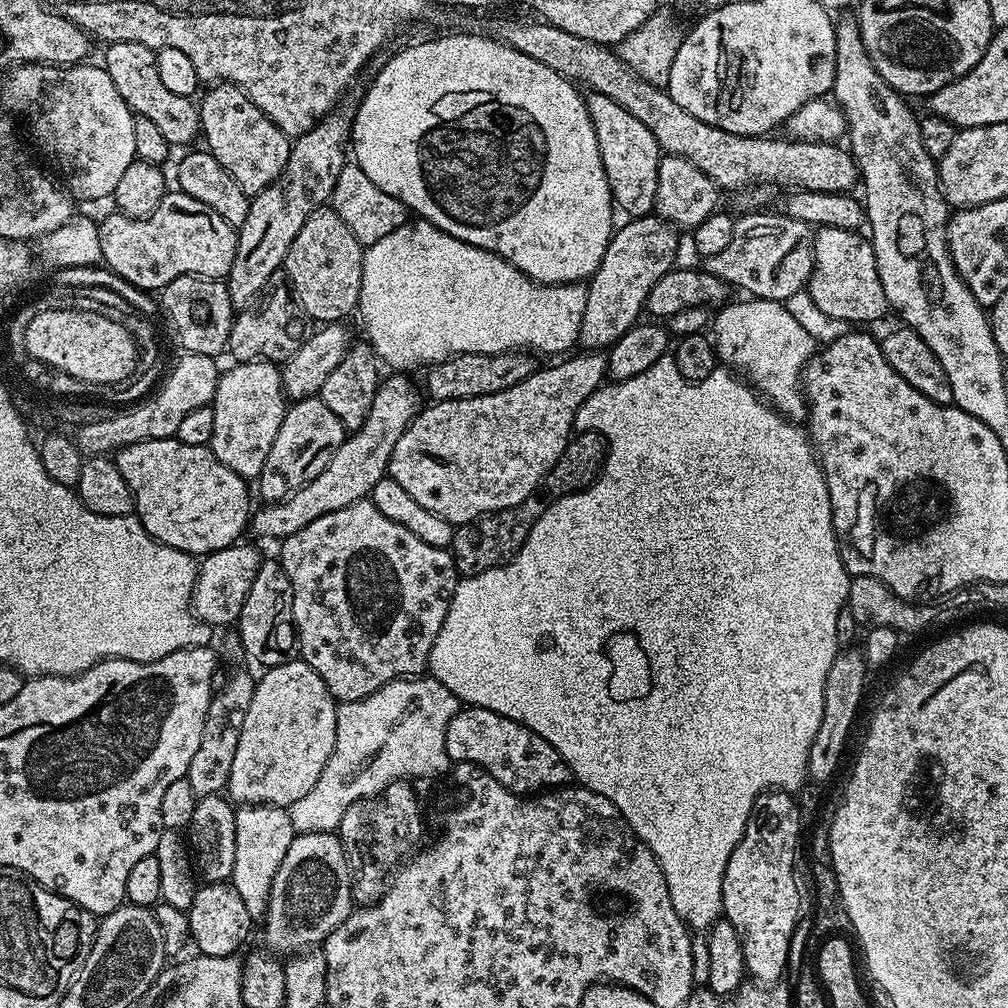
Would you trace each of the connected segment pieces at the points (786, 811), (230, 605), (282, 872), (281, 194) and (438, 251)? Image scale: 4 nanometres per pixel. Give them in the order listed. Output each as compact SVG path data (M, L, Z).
M783 790L766 791L756 799L754 806L750 810L750 818L746 822L746 830L742 834L738 846L734 846L734 854L730 854L730 862L726 862L726 874L722 878L723 919L730 921L734 926L734 930L738 930L738 938L742 942L742 954L744 955L744 966L747 975L753 981L759 982L764 986L775 985L779 981L776 979L783 974L784 967L788 964L788 951L792 948L792 935L795 934L796 923L800 920L800 888L796 885L796 872L792 869L796 864L796 843L800 840L800 812L796 809L796 804L792 800L795 799Z
M237 542L229 548L210 552L199 561L192 591L192 611L197 620L213 626L235 625L239 621L246 594L250 594L250 585L254 583L254 574L260 569L262 559L262 553L254 545L244 543Z
M335 831L302 833L290 842L270 890L264 912L264 940L273 954L299 954L323 945L338 925L354 910L352 875L347 854Z
M345 94L340 103L324 115L306 134L292 140L290 158L286 170L266 190L251 197L246 210L246 222L236 233L236 253L226 277L228 294L233 309L248 307L257 294L270 282L274 273L284 267L284 259L290 250L290 242L298 238L298 230L314 214L330 201L335 182L346 163L346 153L352 139L352 123L358 107L357 97Z
M413 219L398 226L393 233L379 238L378 242L367 245L364 248L364 261L362 262L362 290L358 305L358 317L364 323L364 332L367 343L372 345L372 351L381 361L389 364L389 369L406 370L402 368L416 368L420 363L431 366L441 360L448 360L451 356L462 354L498 354L499 352L511 352L513 350L531 350L533 353L545 352L552 356L555 352L567 353L577 347L580 339L580 327L582 326L582 314L586 306L588 289L583 283L574 284L540 284L531 280L522 270L518 270L510 262L506 262L498 254L490 250L482 250L478 246L470 246L450 234L446 234L438 226L434 226L429 220Z

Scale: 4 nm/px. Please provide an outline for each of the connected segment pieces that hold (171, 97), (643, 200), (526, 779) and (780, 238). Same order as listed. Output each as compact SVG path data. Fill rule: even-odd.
M111 42L105 48L108 49L104 52L102 67L110 74L118 94L122 94L135 115L150 118L171 146L188 144L201 135L199 107L189 97L172 93L162 83L156 61L157 49L142 42Z
M594 91L587 93L590 122L594 124L594 138L598 138L598 154L602 154L602 166L610 186L613 205L625 212L625 217L649 215L656 207L658 194L658 166L662 155L658 142L630 110L618 106L614 98Z
M471 706L461 707L449 720L445 736L445 748L452 762L464 766L477 764L481 773L493 776L506 790L518 796L540 794L545 790L559 790L573 779L573 774L566 762L534 730L522 726L516 720L506 718L502 714L494 714L485 708Z
M779 211L776 212L748 212L745 216L737 215L734 219L734 235L731 236L726 250L722 250L713 256L703 257L703 271L714 274L733 289L741 288L744 291L741 293L757 300L778 300L782 302L786 298L790 298L790 294L805 291L812 273L813 225L802 222L798 218L790 218Z

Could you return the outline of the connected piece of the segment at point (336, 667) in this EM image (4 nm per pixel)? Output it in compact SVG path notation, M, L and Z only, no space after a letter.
M368 498L314 518L310 526L285 536L279 548L278 559L292 587L300 656L326 682L337 702L364 699L391 680L419 677L427 669L434 638L438 638L438 630L446 622L458 583L456 563L449 549L426 546L406 526L390 522Z

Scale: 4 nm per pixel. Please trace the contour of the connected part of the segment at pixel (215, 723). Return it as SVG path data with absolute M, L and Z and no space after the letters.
M236 672L224 685L212 693L210 710L203 723L202 739L197 753L191 758L187 780L196 796L223 793L228 786L230 766L234 766L234 754L238 750L238 734L242 734L242 722L246 722L246 710L250 710L250 698L256 689L253 677Z

